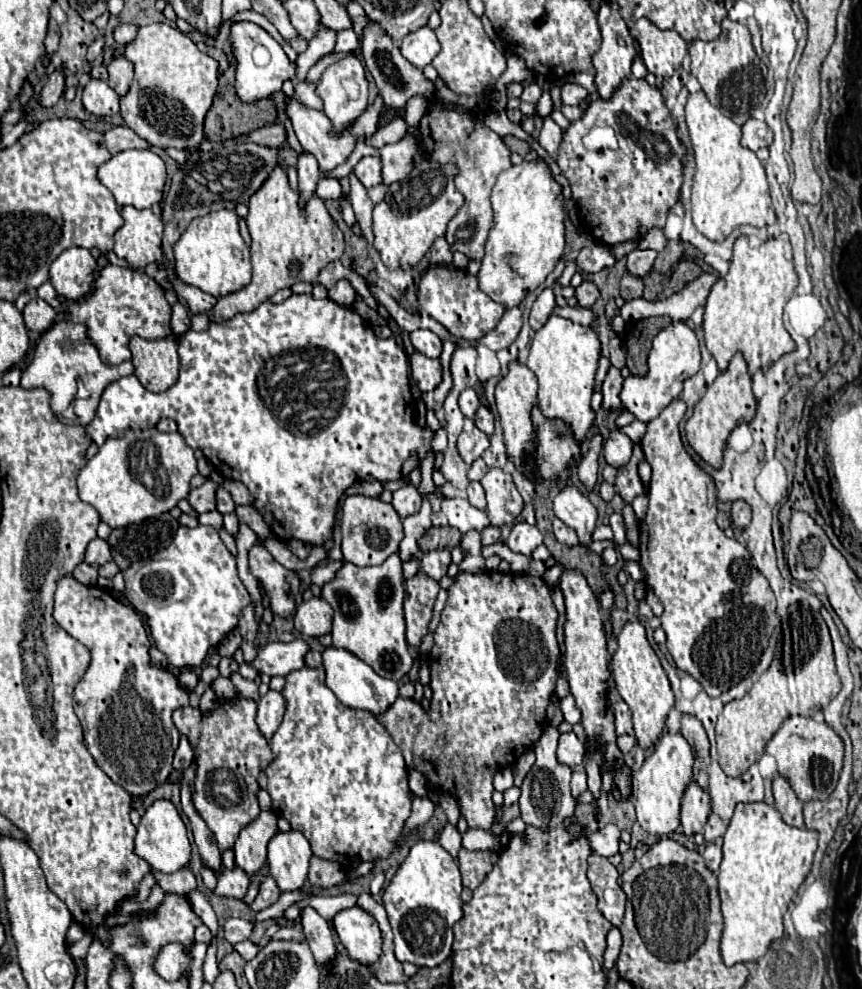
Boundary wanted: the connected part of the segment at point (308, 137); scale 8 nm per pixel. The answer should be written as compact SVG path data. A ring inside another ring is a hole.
M288 99L286 115L292 119L292 127L300 145L316 157L320 171L338 167L354 151L356 137L350 133L330 135L332 123L322 111L306 109L298 99Z

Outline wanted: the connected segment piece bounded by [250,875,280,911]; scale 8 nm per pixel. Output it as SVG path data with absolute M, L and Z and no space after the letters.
M268 875L266 881L260 883L258 895L256 895L256 899L254 899L254 903L252 903L250 907L252 907L252 911L262 911L262 909L274 905L274 903L278 901L278 897L280 897L280 889L278 889L278 885L274 883L274 879Z

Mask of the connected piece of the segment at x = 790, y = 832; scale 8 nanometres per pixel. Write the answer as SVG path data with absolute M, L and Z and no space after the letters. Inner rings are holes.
M764 801L736 805L724 833L724 857L718 871L724 917L720 953L726 965L758 961L768 951L770 943L782 937L782 917L810 873L816 843L816 831L786 825L778 809Z

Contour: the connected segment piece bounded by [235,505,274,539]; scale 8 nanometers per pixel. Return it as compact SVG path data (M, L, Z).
M252 505L237 506L235 511L239 521L248 525L260 538L274 537L270 527Z

